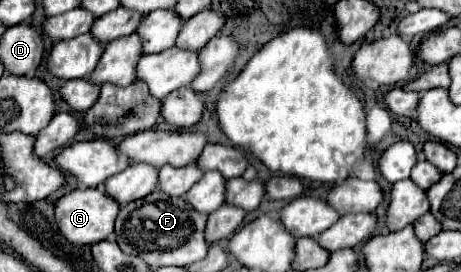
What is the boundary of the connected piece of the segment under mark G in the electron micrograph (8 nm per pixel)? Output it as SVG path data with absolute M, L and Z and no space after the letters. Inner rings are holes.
M83 188L83 190L73 190L65 196L61 196L55 202L55 222L59 226L61 236L67 238L67 242L85 246L85 244L97 244L113 234L113 222L117 218L117 202L113 202L105 192L97 188Z

